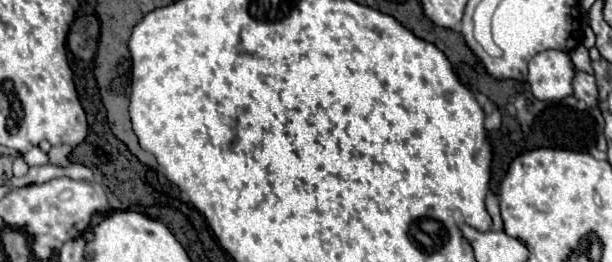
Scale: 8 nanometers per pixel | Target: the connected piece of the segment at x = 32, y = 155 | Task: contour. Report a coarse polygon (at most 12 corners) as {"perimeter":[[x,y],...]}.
{"perimeter":[[39,146],[31,148],[25,156],[29,166],[43,166],[49,162]]}

